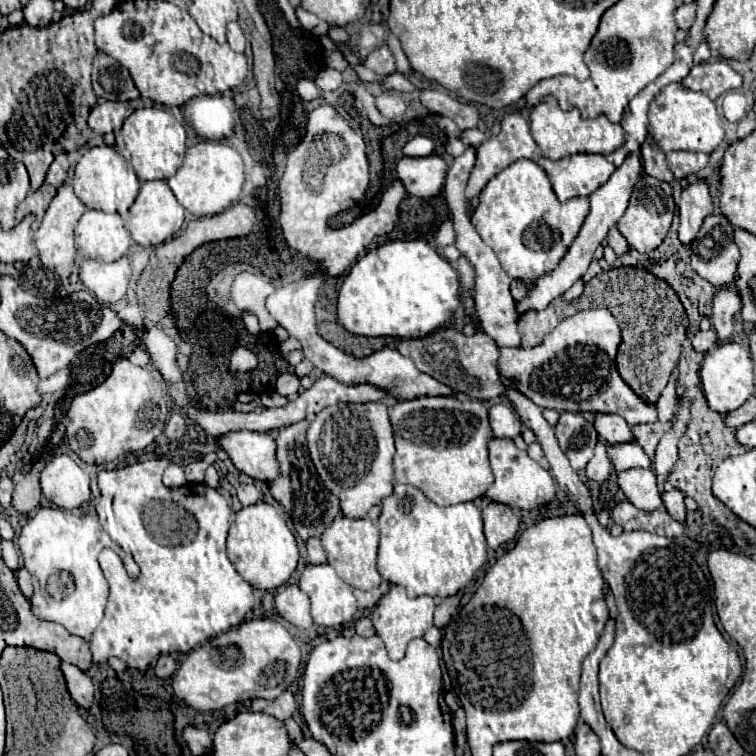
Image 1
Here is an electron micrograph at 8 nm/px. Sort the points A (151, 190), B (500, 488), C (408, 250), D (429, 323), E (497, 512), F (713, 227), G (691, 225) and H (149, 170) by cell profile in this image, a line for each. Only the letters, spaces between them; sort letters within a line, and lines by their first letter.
A
B
C D
E
F
G
H

